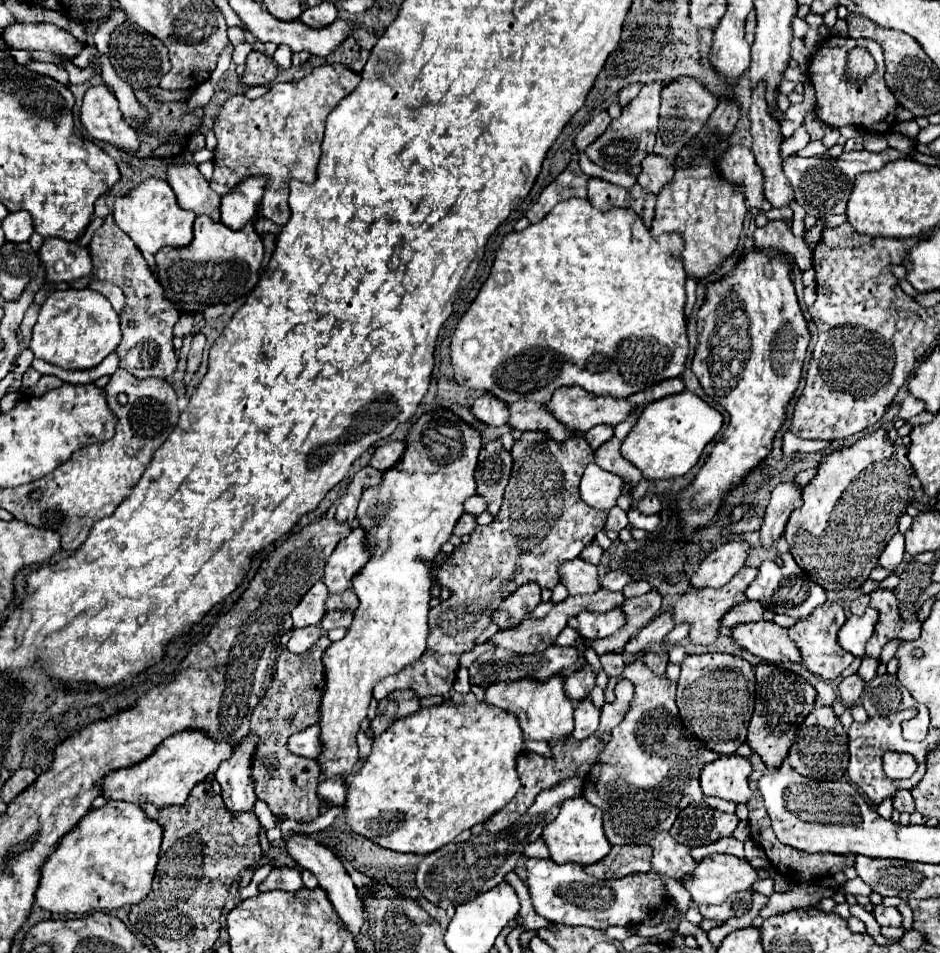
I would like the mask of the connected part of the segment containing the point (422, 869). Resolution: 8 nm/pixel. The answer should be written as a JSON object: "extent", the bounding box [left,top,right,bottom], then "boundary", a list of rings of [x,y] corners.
{"extent":[416,777,582,909],"boundary":[[[574,777],[572,781],[562,781],[556,789],[546,789],[544,793],[540,793],[540,797],[536,797],[534,805],[524,813],[524,817],[520,817],[518,825],[512,825],[502,833],[484,831],[478,837],[470,837],[466,843],[448,843],[442,849],[426,855],[416,871],[418,889],[428,901],[442,909],[456,907],[490,891],[492,887],[504,881],[506,873],[514,871],[518,859],[524,853],[524,847],[542,835],[544,823],[548,825],[556,817],[562,801],[568,797],[576,797],[580,793],[582,793],[580,779]]]}

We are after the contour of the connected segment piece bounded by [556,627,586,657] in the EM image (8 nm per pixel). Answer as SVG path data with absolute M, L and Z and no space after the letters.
M566 627L566 629L558 635L556 643L558 643L558 645L566 645L566 647L572 647L572 645L574 645L574 649L580 651L580 657L584 657L584 651L586 651L586 649L584 649L584 637L578 635L576 629Z

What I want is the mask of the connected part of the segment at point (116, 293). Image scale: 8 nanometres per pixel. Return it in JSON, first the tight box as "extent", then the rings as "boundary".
{"extent":[88,279,126,313],"boundary":[[[92,279],[88,289],[92,291],[98,291],[102,293],[114,307],[116,313],[122,313],[124,307],[126,307],[126,297],[124,297],[124,291],[120,287],[116,287],[114,283],[108,283],[108,281],[100,281],[100,279]]]}

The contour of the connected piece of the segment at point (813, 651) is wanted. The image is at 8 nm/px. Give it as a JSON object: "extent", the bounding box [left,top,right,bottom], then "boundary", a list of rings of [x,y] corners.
{"extent":[788,601,854,681],"boundary":[[[826,601],[824,605],[816,607],[816,613],[812,613],[812,617],[798,621],[788,629],[788,635],[802,651],[802,665],[814,675],[820,675],[822,679],[828,679],[828,681],[836,679],[854,661],[854,655],[844,651],[838,643],[838,631],[840,631],[840,625],[844,625],[844,621],[846,621],[844,609],[836,601]]]}

